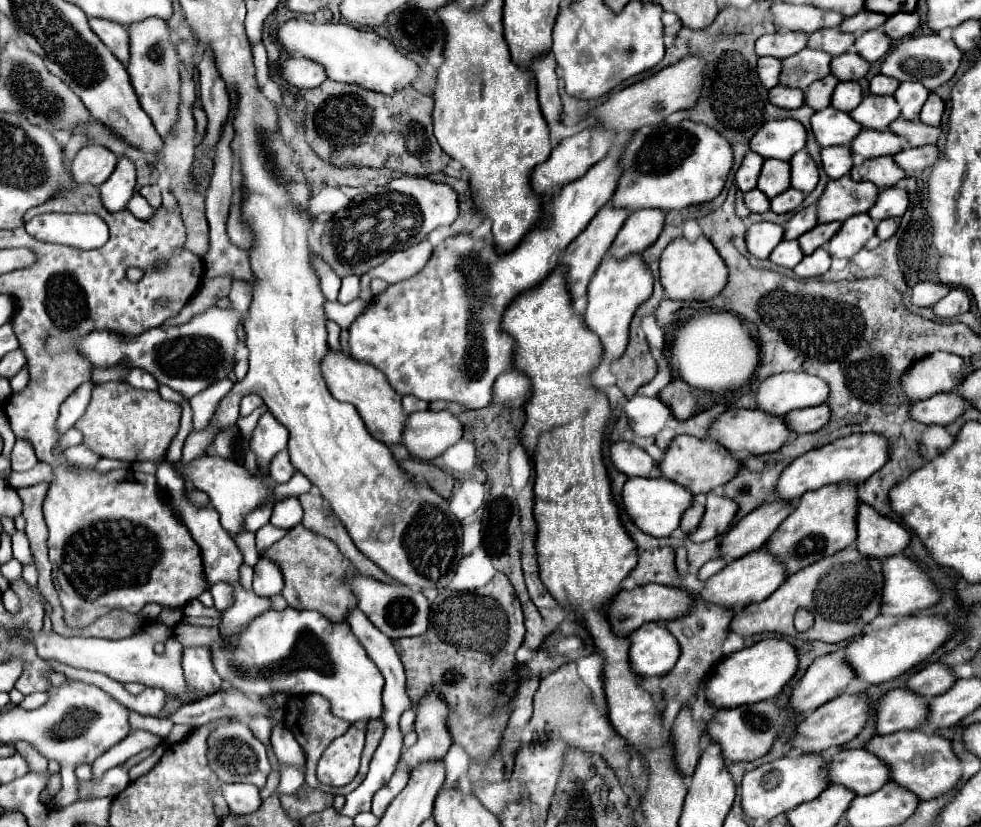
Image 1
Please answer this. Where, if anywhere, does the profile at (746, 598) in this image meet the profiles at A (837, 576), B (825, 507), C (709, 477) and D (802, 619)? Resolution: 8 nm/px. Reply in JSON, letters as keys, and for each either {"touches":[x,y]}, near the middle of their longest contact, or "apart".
{"A":{"touches":[769,595]},"B":{"touches":[779,559]},"C":"apart","D":"apart"}

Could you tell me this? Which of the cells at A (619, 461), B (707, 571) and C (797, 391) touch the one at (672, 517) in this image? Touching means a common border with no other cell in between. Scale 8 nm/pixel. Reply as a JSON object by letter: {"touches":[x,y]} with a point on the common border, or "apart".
{"A":{"touches":[645,476]},"B":"apart","C":"apart"}

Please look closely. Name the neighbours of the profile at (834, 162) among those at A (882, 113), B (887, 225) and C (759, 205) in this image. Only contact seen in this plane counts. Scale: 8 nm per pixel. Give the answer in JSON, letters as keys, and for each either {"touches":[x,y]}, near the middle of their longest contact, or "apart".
{"A":"apart","B":"apart","C":"apart"}

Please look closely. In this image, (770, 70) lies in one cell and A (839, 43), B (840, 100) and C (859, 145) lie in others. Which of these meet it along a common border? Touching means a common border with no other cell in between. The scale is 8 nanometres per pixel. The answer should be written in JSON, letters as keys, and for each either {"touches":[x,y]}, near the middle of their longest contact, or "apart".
{"A":"apart","B":"apart","C":"apart"}

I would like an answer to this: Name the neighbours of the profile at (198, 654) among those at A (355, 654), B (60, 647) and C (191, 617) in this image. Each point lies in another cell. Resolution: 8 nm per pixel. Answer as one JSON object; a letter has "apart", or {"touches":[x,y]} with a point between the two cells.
{"A":{"touches":[212,657]},"B":{"touches":[183,673]},"C":"apart"}

